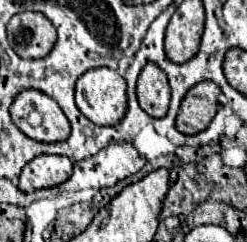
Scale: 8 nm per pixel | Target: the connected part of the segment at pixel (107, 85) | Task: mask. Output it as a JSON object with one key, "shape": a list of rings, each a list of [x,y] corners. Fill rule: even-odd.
{"shape":[[[97,67],[83,73],[77,81],[75,101],[79,111],[99,127],[113,127],[121,123],[127,113],[127,85],[125,79],[109,69]]]}

